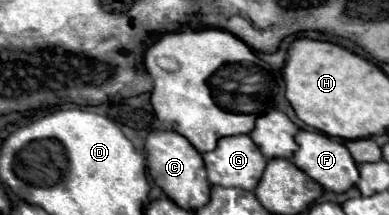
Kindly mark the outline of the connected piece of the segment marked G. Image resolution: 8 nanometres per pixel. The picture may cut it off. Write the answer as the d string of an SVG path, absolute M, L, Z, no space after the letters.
M226 136L212 152L202 154L208 180L214 186L254 190L266 168L266 158L250 136Z

